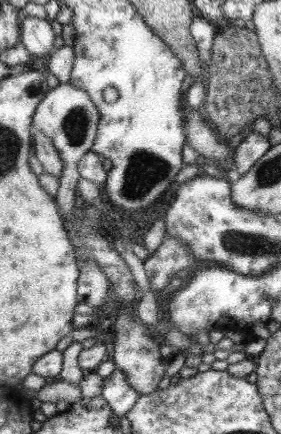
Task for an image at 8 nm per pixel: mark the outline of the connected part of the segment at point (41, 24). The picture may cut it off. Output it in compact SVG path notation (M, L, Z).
M27 16L20 20L21 40L29 54L44 58L50 55L58 27L48 19Z

